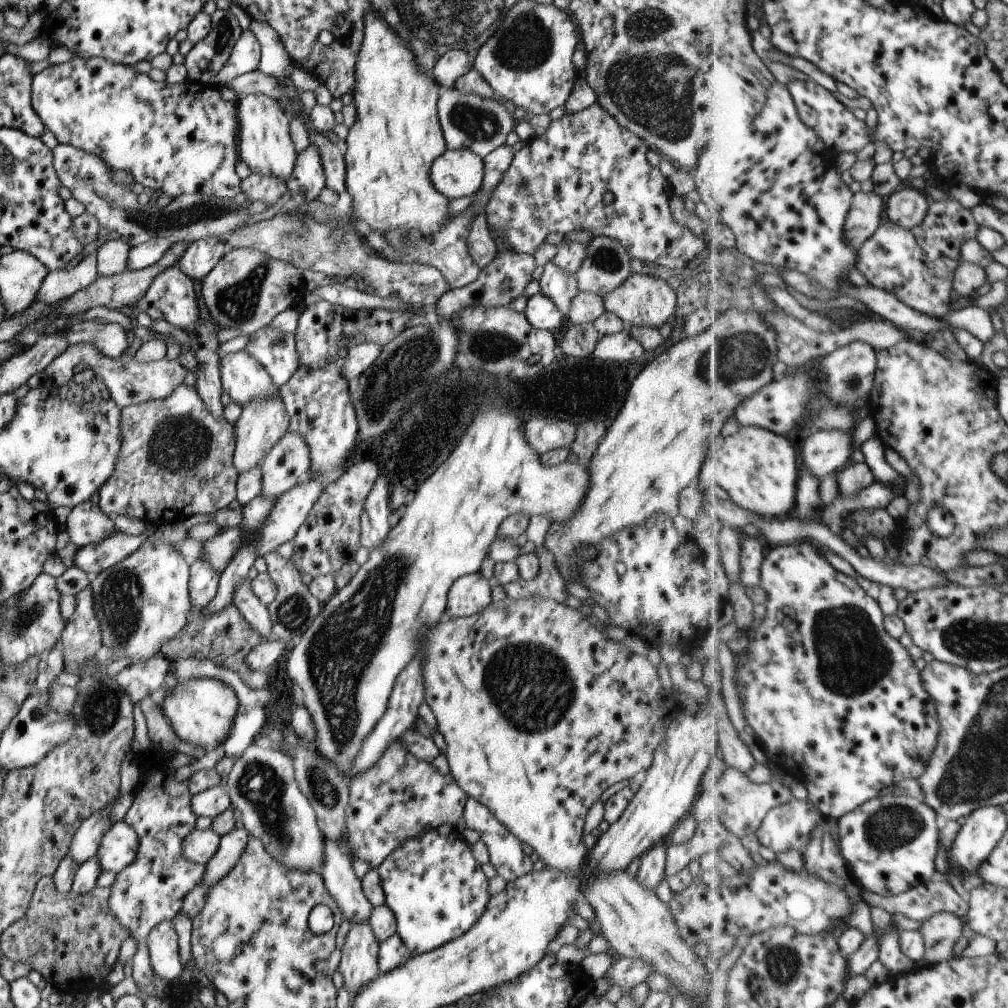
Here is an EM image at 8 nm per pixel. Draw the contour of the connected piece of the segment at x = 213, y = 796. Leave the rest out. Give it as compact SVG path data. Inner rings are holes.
M216 785L192 795L190 808L196 816L216 818L224 810L232 808L227 787Z

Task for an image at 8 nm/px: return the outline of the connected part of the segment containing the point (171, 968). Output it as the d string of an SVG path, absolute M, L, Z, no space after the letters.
M163 920L152 928L146 946L154 974L167 982L180 978L183 965L178 954L178 936L171 920Z

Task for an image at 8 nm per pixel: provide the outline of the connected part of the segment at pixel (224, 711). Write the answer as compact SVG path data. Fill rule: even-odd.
M195 678L172 688L160 703L161 711L172 725L176 736L186 743L200 746L209 751L219 746L230 736L230 730L235 723L240 702L234 689L213 678Z

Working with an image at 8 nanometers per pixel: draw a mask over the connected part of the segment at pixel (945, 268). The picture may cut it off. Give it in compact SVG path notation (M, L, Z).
M933 196L929 215L920 226L910 230L892 220L882 225L859 250L857 268L871 285L895 293L903 303L922 310L926 316L944 314L952 294L956 294L956 272L942 256L960 256L968 240L978 240L981 227L973 209L964 208L952 196Z

